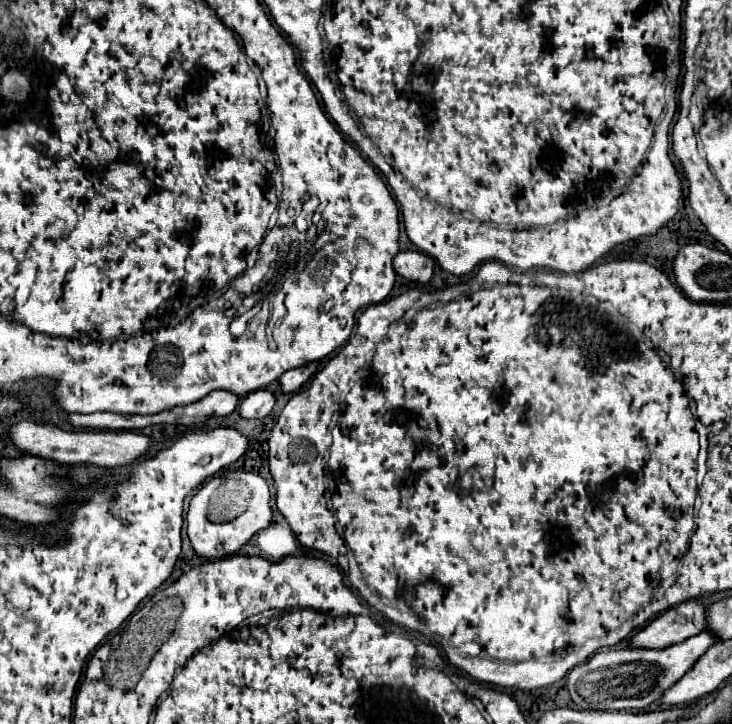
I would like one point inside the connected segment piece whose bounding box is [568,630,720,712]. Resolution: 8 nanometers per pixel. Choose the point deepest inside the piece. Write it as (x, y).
(626, 678)

